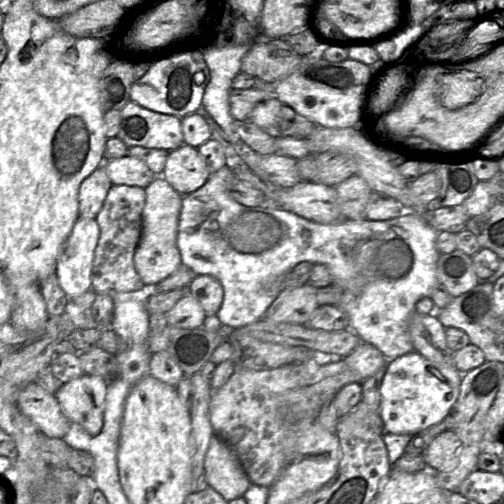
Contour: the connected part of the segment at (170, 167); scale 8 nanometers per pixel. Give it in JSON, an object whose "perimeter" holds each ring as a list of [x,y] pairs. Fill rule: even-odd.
{"perimeter":[[[183,143],[168,152],[161,177],[176,192],[188,195],[205,184],[211,171],[197,148]]]}

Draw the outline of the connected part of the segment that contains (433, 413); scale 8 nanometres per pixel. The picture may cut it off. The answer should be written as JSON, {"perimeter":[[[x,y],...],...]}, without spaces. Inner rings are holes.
{"perimeter":[[[415,350],[388,360],[379,410],[385,432],[414,435],[443,421],[458,399],[462,375],[455,366],[430,361]]]}

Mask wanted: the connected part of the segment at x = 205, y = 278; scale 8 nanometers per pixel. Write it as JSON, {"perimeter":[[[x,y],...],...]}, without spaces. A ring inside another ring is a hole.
{"perimeter":[[[196,275],[187,289],[187,294],[201,304],[206,315],[217,315],[223,302],[224,290],[216,278],[210,275]]]}

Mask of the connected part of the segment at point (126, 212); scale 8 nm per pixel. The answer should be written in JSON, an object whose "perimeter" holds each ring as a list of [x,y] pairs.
{"perimeter":[[[112,185],[102,209],[96,216],[100,234],[94,252],[91,290],[114,297],[140,290],[144,283],[134,266],[134,254],[142,235],[142,213],[146,191],[138,186]]]}

